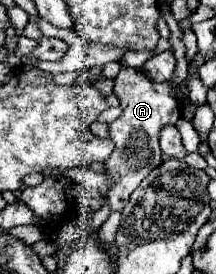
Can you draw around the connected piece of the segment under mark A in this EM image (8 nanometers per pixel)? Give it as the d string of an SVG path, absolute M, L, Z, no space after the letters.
M120 68L118 76L114 78L114 94L120 100L122 114L108 124L108 138L114 142L114 150L104 162L106 174L110 176L104 204L110 208L110 212L122 210L138 184L162 162L158 134L166 124L174 124L180 118L180 102L174 96L174 86L168 82L150 82L150 78L136 68Z

